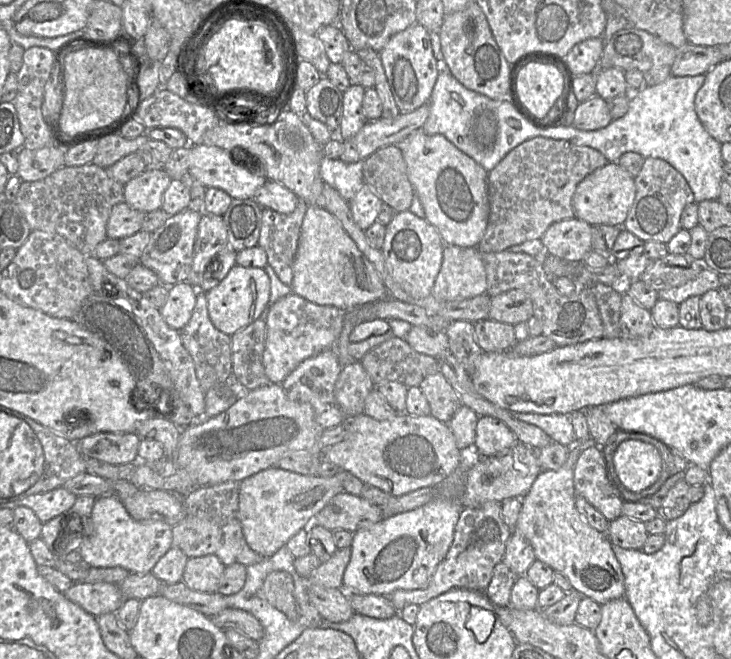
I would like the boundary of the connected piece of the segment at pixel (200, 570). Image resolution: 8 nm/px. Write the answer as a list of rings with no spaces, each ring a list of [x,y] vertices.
[[[216,555],[188,558],[182,582],[198,592],[216,593],[225,568]]]

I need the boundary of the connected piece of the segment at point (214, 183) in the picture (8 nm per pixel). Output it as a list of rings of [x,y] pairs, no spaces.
[[[205,144],[191,146],[188,172],[195,181],[198,181],[206,188],[221,189],[232,199],[254,198],[255,192],[267,181],[262,174],[261,165],[257,161],[252,164],[252,169],[246,169],[234,162],[230,152]]]

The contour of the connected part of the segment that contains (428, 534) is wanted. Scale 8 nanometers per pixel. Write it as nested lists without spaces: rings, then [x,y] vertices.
[[[438,495],[419,508],[385,517],[377,524],[354,533],[351,559],[343,577],[345,592],[349,595],[374,594],[389,597],[397,590],[426,588],[452,544],[462,509],[463,507],[456,498]]]

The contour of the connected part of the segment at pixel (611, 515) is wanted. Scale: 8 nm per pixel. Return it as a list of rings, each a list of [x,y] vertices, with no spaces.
[[[591,445],[580,453],[574,468],[573,482],[576,494],[584,497],[609,522],[622,515],[621,510],[624,499],[608,477],[605,461],[599,446]]]

